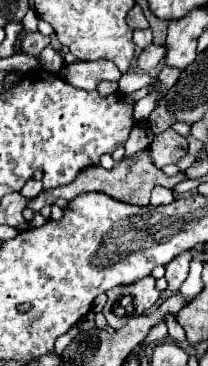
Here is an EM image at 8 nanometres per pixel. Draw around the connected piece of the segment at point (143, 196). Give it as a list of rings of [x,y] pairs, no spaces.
[[[147,146],[145,150],[133,154],[133,156],[125,156],[121,162],[115,162],[115,166],[111,170],[105,170],[101,166],[89,166],[85,168],[83,172],[77,174],[77,178],[67,184],[67,186],[61,186],[61,188],[55,188],[55,190],[43,190],[37,198],[33,198],[29,202],[29,208],[31,210],[41,210],[43,206],[47,204],[53,204],[57,198],[65,198],[65,200],[71,200],[75,198],[77,194],[83,194],[83,192],[91,192],[91,190],[99,190],[99,192],[105,192],[109,194],[111,198],[115,200],[121,200],[121,202],[127,202],[127,204],[137,204],[137,206],[147,206],[149,204],[149,196],[153,192],[155,186],[165,186],[165,188],[173,188],[175,184],[185,181],[187,177],[183,172],[179,172],[177,176],[167,176],[161,168],[157,168],[153,164],[153,158],[151,158],[151,148]]]

